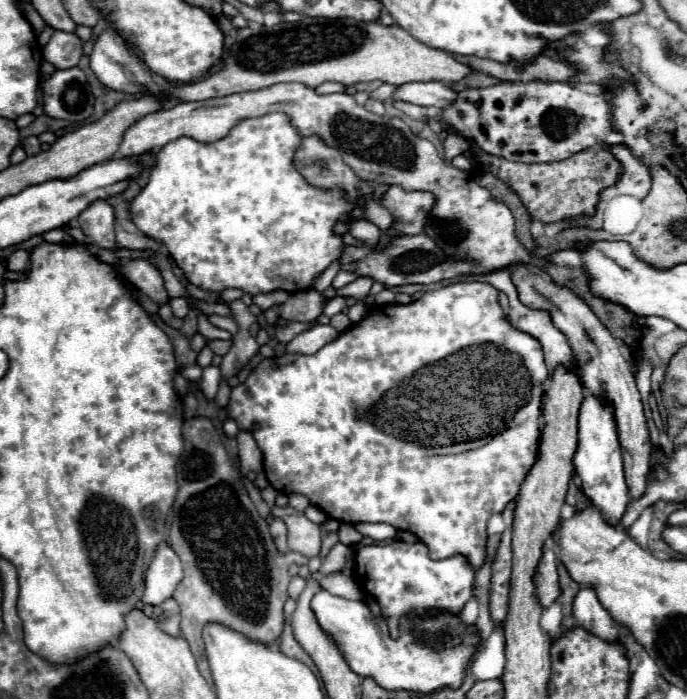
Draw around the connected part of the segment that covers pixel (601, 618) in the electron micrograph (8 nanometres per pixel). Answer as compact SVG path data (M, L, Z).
M583 586L575 600L573 600L573 616L575 622L589 632L605 638L605 640L617 640L617 624L609 616L609 612L601 606L595 588Z

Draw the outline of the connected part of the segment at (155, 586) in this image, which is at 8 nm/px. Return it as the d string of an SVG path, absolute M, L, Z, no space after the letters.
M161 542L145 572L145 592L141 600L153 606L161 604L161 600L173 596L173 590L181 582L181 576L183 568L179 556L167 542Z

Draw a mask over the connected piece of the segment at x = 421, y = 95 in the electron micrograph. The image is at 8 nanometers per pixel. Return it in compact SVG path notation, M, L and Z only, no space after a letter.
M441 82L401 84L399 90L393 94L393 100L405 100L405 102L419 104L419 106L435 106L441 110L451 106L455 98L457 98L457 92Z

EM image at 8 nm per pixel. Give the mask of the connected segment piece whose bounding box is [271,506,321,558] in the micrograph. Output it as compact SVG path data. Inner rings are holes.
M273 506L271 514L275 518L281 518L287 524L287 542L289 542L289 550L299 552L307 558L319 556L321 552L321 530L319 524L307 520L307 516L303 512L293 512L287 516L287 506L279 508Z

